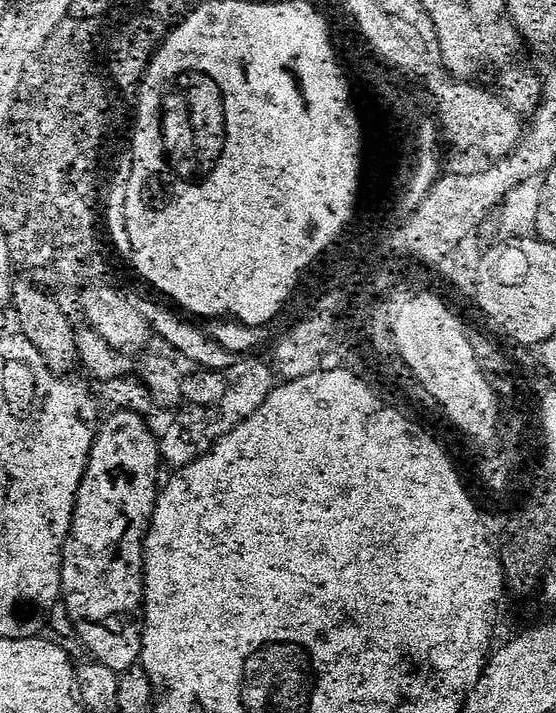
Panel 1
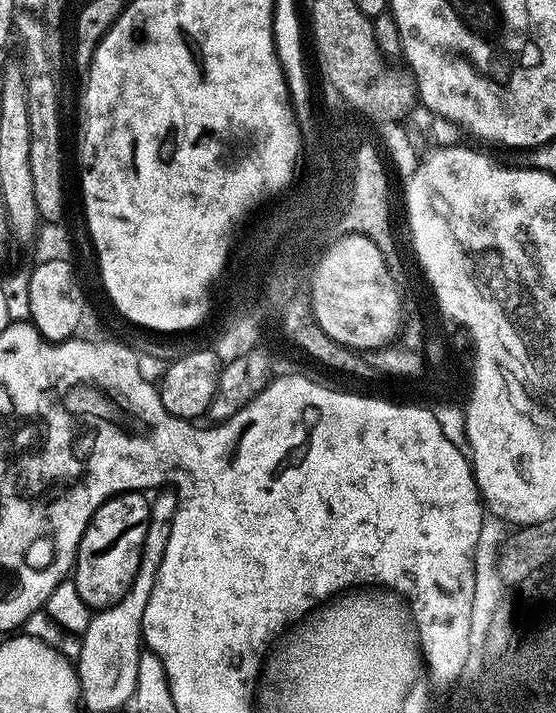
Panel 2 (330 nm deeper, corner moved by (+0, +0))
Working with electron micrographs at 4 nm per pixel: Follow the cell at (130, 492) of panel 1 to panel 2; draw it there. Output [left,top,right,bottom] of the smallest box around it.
[74,491,151,609]

